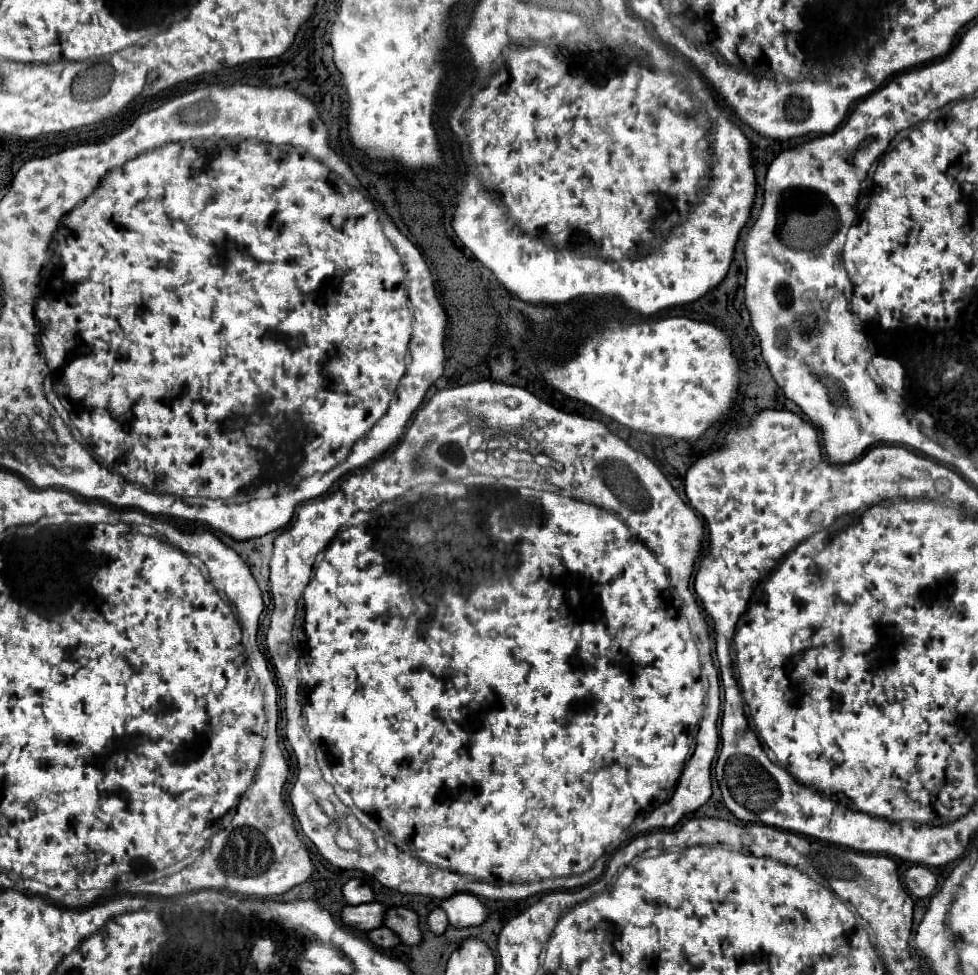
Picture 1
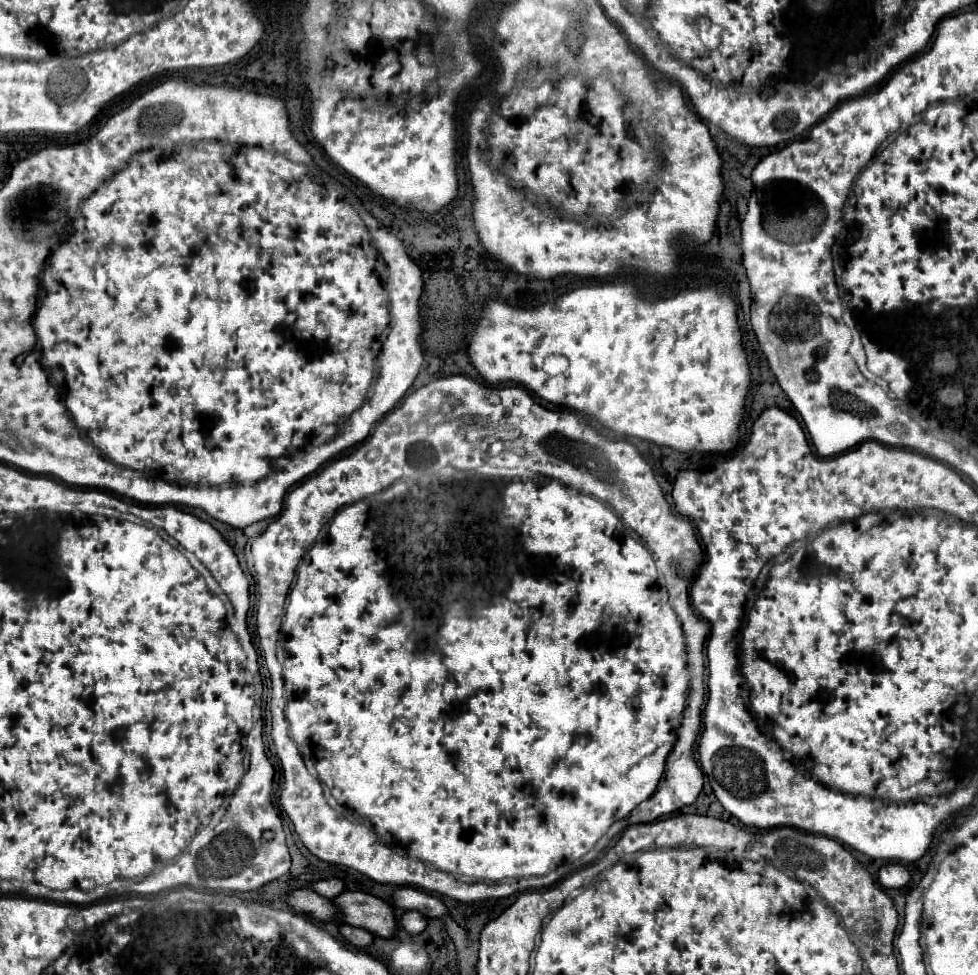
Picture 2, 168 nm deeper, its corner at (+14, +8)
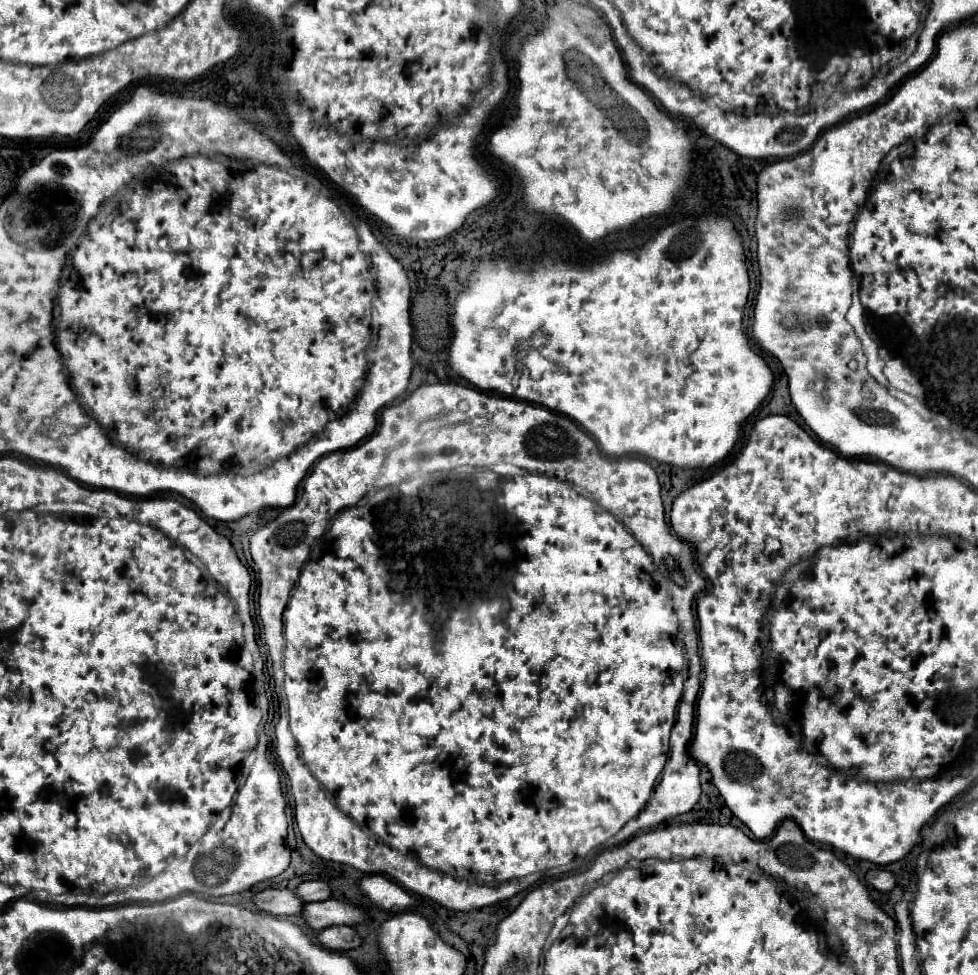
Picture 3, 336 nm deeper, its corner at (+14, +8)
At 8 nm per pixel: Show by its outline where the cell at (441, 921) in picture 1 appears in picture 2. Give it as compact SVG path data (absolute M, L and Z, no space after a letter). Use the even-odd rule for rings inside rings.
M405 911L399 923L409 935L417 935L427 927L427 919L419 911Z

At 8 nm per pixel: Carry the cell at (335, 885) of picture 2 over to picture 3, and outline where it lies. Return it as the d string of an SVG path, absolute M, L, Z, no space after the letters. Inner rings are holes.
M305 881L305 883L301 883L295 891L297 891L297 895L299 895L305 903L325 901L325 899L331 897L329 883L325 883L325 881Z

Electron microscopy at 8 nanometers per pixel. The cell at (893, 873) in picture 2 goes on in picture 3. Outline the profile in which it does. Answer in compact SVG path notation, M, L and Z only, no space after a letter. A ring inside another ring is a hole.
M871 869L865 879L869 885L873 885L875 889L885 891L885 893L895 887L895 875L891 871L885 871L885 869Z

